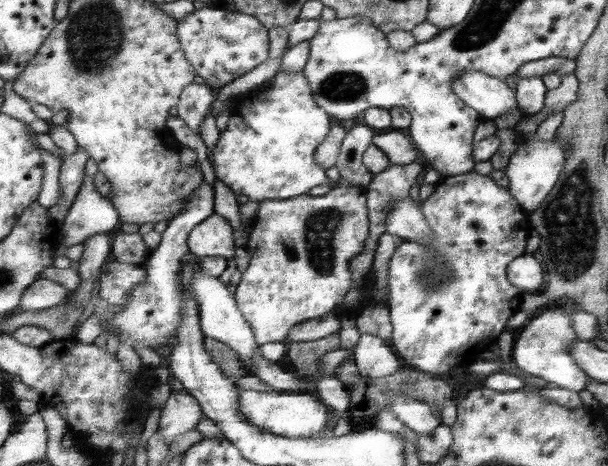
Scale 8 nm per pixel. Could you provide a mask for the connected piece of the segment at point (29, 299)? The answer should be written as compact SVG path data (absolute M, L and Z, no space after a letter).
M37 278L24 289L24 293L18 299L16 312L40 311L50 309L52 306L64 304L68 295L60 283Z

